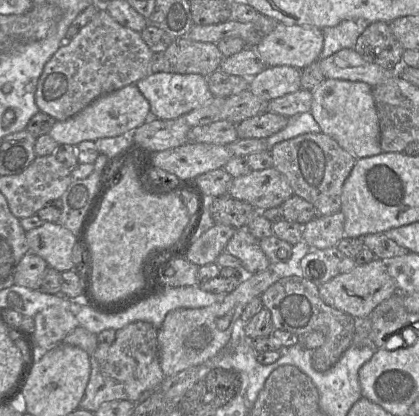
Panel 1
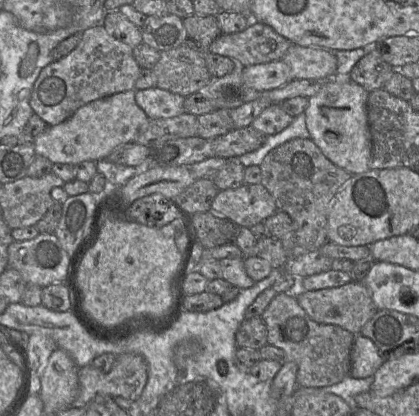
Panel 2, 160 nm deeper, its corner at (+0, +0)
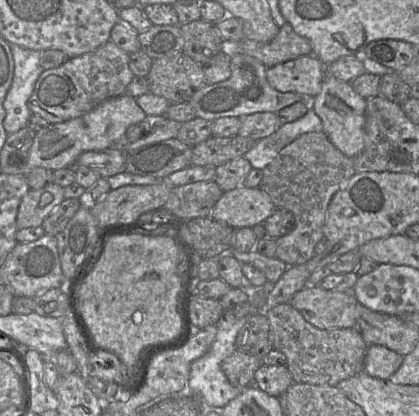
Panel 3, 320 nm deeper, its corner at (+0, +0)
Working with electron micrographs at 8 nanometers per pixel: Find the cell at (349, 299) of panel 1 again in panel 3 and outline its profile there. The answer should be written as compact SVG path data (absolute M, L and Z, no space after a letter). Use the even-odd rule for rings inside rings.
M307 285L290 299L289 303L297 309L304 319L318 329L355 328L358 301L352 292L328 291L318 286Z

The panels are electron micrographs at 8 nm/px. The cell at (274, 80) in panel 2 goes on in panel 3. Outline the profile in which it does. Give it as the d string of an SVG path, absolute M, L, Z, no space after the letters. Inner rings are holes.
M313 54L303 55L267 68L269 84L279 92L294 92L303 98L315 98L322 89L325 66Z

